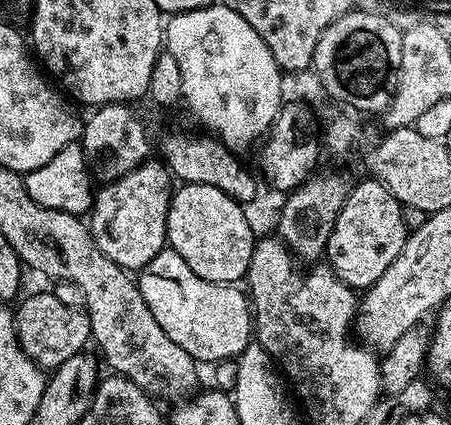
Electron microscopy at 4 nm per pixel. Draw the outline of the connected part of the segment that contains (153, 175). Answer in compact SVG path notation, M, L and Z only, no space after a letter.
M154 162L141 163L136 169L132 169L132 173L120 177L115 183L99 186L94 197L94 206L88 212L88 226L100 253L104 253L104 257L116 261L116 265L131 273L140 272L167 246L166 222L172 194L172 176L161 162Z

